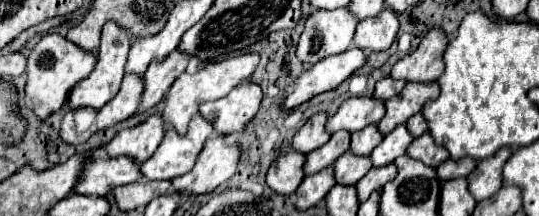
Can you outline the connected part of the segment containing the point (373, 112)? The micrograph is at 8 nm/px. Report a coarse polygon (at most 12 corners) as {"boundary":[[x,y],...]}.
{"boundary":[[349,97],[329,117],[335,133],[361,131],[379,123],[385,101],[375,97]]}

